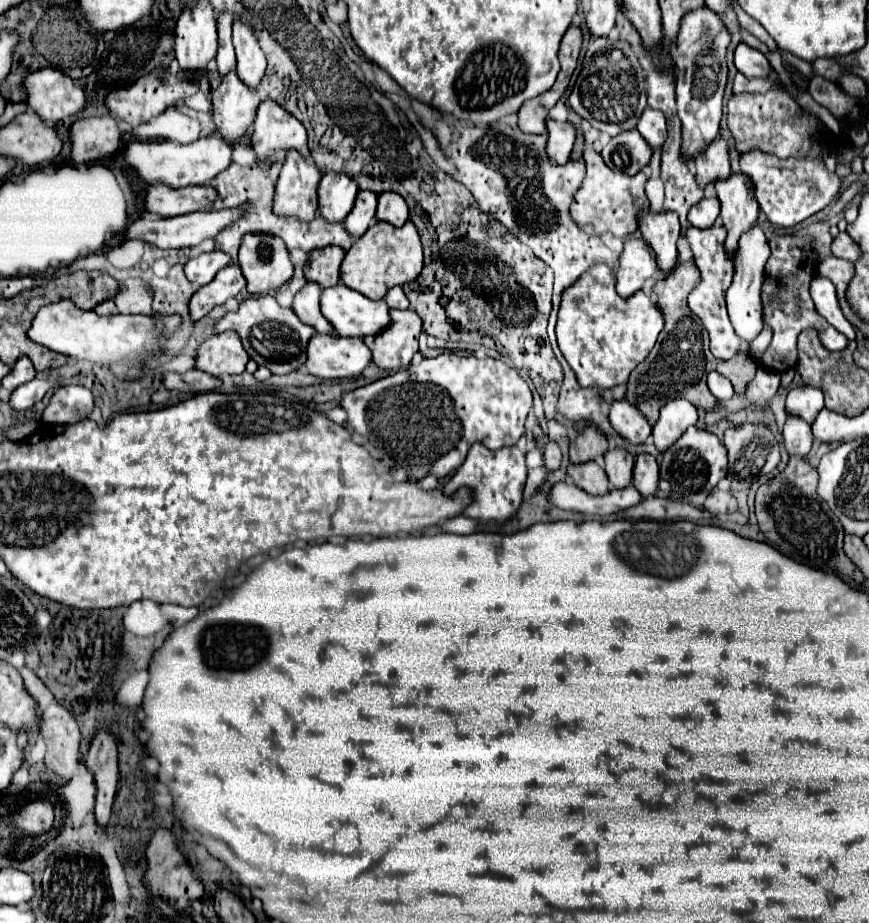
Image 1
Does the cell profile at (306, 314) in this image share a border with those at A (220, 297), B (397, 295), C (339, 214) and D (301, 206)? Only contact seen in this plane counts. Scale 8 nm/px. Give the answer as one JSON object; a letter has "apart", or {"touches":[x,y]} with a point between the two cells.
{"A":"apart","B":"apart","C":"apart","D":"apart"}

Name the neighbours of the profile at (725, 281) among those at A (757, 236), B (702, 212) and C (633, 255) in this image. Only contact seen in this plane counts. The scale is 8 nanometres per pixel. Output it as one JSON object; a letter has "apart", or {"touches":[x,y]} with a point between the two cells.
{"A":{"touches":[727,309]},"B":{"touches":[704,228]},"C":"apart"}

